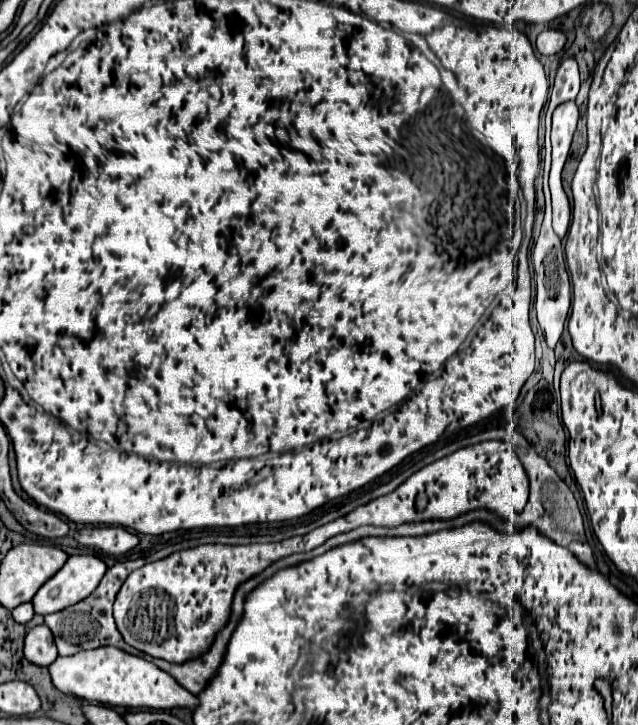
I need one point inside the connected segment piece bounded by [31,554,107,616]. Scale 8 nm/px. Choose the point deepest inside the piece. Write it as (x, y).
(79, 577)

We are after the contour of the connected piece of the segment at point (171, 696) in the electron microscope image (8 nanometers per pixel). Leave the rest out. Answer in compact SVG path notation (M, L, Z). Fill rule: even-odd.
M103 646L97 650L77 652L75 656L59 656L51 666L51 680L63 694L77 696L89 704L101 706L123 706L123 708L195 708L199 704L197 696L187 692L175 678L159 670L153 662L131 656L119 648Z

